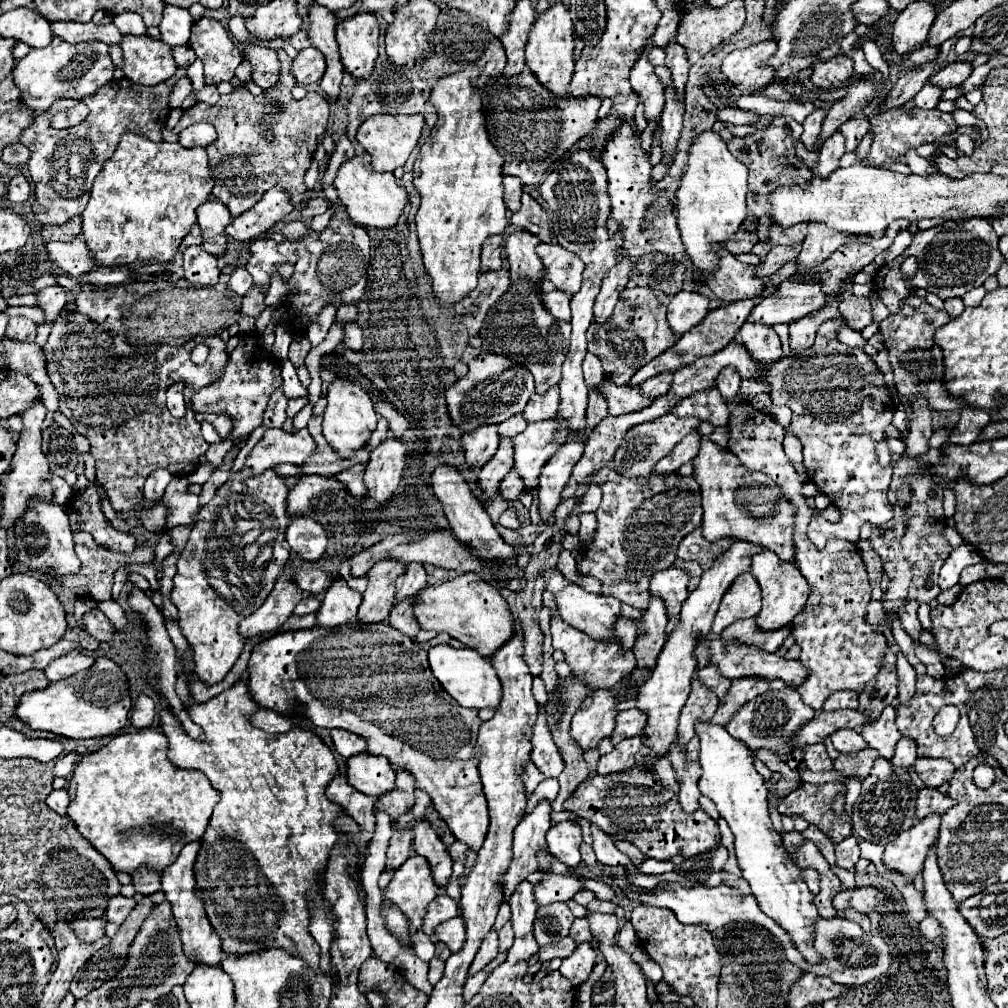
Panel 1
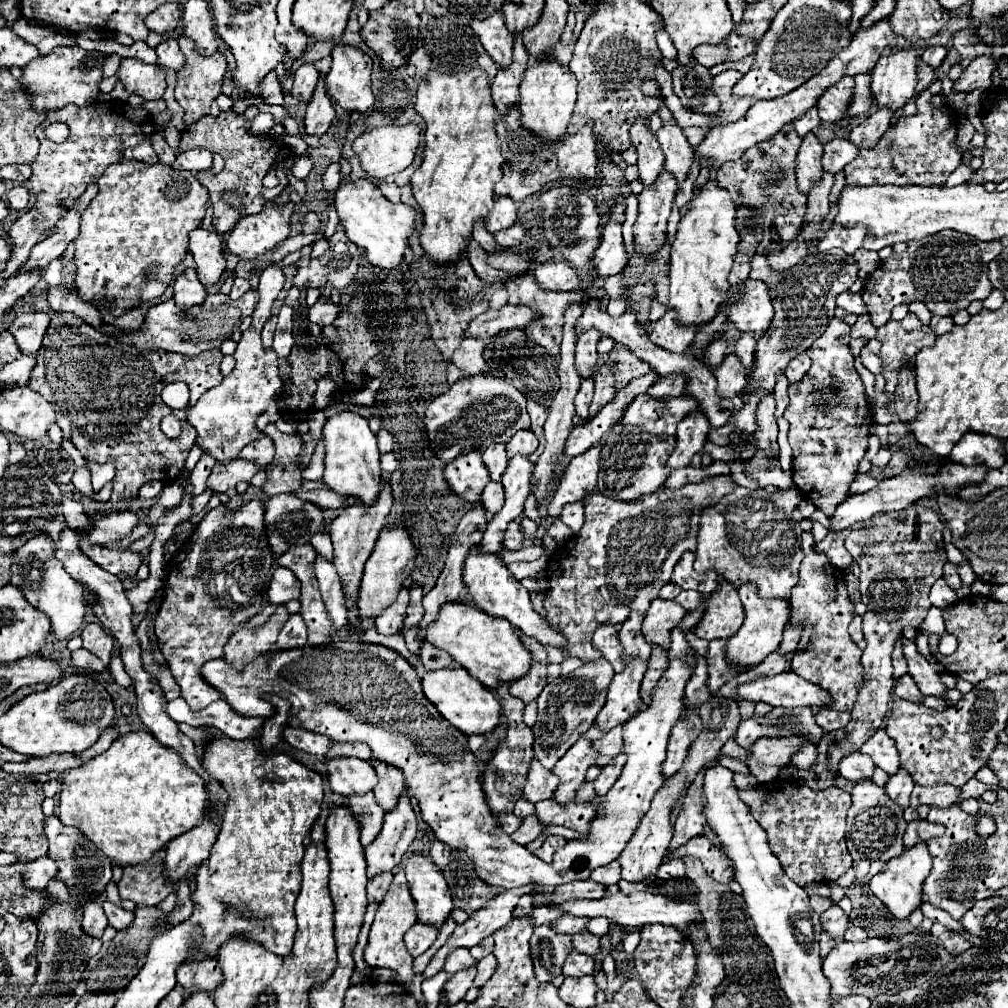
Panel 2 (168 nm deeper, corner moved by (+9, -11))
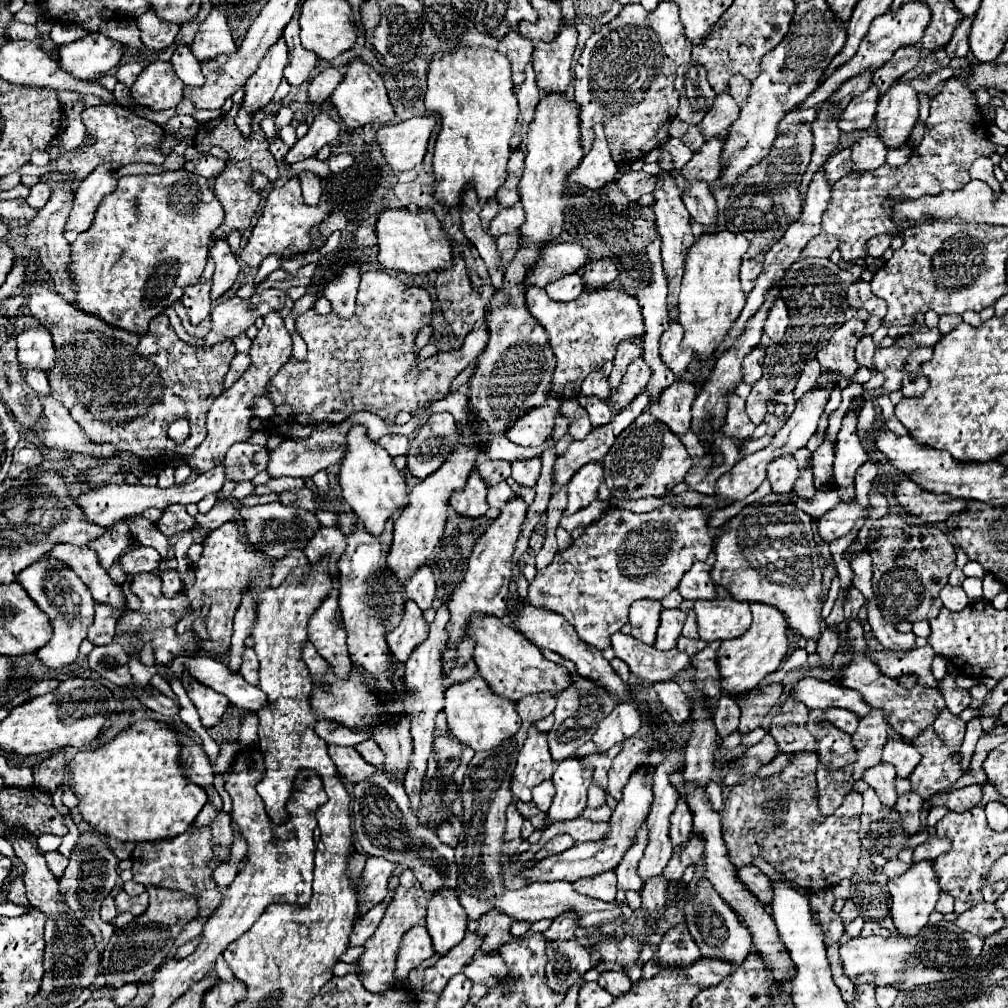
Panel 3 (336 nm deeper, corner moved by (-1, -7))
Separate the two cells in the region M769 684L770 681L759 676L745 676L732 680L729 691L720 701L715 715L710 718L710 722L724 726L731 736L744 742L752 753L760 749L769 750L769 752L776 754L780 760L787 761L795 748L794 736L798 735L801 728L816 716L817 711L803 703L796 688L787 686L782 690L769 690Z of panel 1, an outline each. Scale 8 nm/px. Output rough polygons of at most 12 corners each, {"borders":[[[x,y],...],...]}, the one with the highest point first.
{"borders":[[[759,676],[732,680],[710,722],[725,727],[743,704],[767,692]],[[794,687],[743,704],[726,728],[787,761],[816,716]]]}

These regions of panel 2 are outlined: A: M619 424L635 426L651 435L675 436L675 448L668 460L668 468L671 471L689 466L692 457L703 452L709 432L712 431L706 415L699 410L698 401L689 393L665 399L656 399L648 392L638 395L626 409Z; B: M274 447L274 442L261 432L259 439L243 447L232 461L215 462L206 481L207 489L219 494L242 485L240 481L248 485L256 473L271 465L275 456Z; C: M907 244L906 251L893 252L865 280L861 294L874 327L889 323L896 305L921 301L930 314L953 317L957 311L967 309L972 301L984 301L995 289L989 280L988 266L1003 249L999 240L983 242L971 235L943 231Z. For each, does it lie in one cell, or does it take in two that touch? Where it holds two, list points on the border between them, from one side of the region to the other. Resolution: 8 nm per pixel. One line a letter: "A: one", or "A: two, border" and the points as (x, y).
A: two, border (698, 410), (691, 411), (677, 424), (675, 436)
B: two, border (236, 458), (246, 459), (261, 468)
C: one

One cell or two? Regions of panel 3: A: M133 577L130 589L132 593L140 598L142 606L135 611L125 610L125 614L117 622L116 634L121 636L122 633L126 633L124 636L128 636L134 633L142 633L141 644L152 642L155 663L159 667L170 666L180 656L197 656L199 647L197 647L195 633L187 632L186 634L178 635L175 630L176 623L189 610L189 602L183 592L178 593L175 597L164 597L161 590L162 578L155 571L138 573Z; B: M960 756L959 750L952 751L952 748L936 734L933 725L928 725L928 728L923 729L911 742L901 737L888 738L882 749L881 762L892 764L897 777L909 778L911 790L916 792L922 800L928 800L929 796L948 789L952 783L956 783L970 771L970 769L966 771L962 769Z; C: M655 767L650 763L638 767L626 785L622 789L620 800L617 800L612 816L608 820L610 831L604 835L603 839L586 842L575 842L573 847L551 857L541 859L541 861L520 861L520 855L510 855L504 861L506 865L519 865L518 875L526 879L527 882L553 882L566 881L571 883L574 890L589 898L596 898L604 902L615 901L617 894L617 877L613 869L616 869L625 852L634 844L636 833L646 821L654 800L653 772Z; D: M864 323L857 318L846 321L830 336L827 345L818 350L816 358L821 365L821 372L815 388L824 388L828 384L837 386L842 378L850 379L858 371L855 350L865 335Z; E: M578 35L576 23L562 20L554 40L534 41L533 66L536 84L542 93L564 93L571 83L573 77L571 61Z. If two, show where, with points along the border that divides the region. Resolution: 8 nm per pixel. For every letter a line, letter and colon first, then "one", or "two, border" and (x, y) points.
A: one
B: two, border (911, 742), (920, 753), (920, 759), (909, 777)
C: two, border (612, 871), (606, 870), (592, 876), (583, 876), (571, 883)
D: one
E: one

